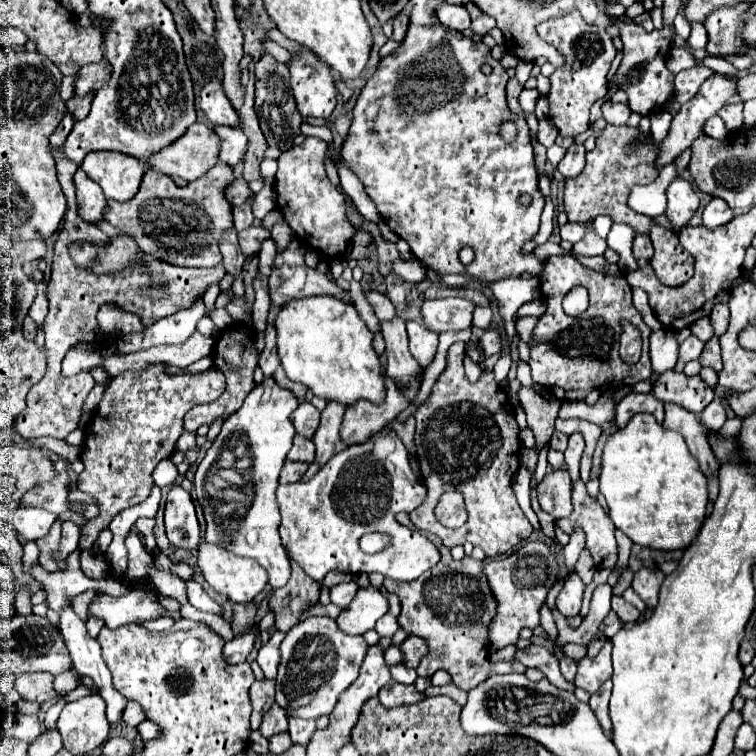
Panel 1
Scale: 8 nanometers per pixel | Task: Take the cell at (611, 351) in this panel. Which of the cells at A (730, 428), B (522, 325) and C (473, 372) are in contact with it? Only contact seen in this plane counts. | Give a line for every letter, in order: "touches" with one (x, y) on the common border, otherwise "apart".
A: apart
B: touches (532, 329)
C: apart

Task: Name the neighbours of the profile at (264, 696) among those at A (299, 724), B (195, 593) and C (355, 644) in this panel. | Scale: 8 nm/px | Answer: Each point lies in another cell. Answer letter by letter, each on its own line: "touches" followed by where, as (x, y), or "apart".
A: apart
B: apart
C: touches (274, 690)

